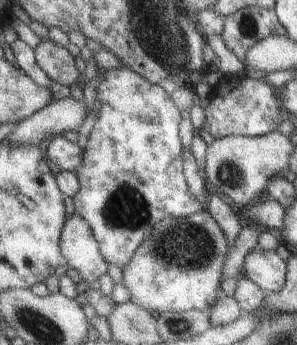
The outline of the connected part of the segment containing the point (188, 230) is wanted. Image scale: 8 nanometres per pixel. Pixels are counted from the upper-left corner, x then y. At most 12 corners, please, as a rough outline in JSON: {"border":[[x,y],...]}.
{"border":[[206,209],[161,220],[124,267],[153,314],[210,309],[229,245]]}

